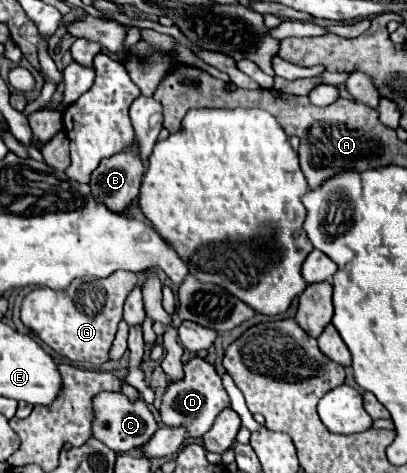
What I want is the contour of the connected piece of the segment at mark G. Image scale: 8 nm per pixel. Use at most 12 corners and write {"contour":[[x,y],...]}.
{"contour":[[135,273],[37,287],[21,321],[59,355],[101,365]]}

